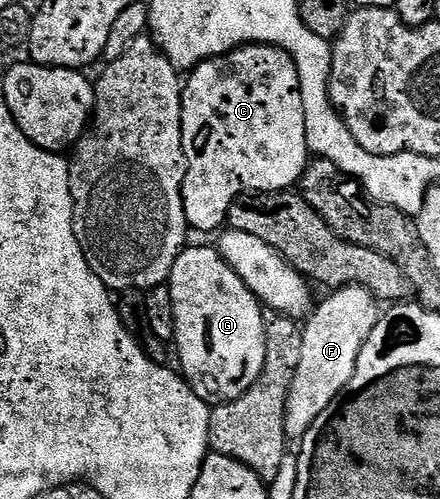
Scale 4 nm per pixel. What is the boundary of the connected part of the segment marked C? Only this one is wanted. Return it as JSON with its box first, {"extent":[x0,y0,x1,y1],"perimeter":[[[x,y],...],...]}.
{"extent":[181,45,311,233],"perimeter":[[[242,45],[239,49],[232,49],[221,57],[213,57],[196,65],[188,74],[181,90],[181,130],[183,131],[183,151],[185,152],[185,182],[183,183],[183,207],[185,218],[190,230],[209,233],[212,229],[220,230],[226,224],[229,210],[238,204],[239,199],[246,195],[272,195],[292,190],[300,182],[306,167],[309,166],[311,154],[309,152],[309,136],[305,126],[305,112],[303,111],[303,95],[299,83],[299,71],[291,59],[281,49],[274,45]]]}

